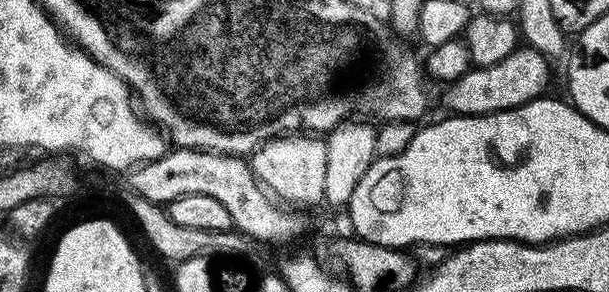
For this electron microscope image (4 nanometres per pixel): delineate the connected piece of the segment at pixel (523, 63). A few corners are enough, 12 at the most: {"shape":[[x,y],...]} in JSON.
{"shape":[[518,47],[447,86],[453,114],[481,117],[535,101],[549,58]]}

